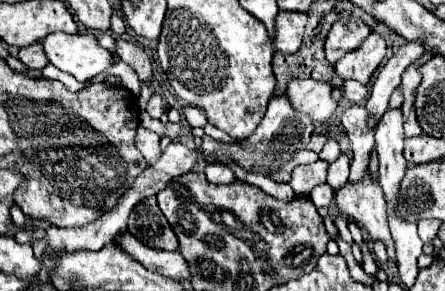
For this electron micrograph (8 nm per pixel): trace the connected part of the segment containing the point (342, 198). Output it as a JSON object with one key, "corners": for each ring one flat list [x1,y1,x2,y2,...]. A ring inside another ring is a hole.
{"corners":[[365,174,363,182,347,184,343,190,335,192,335,204,339,216,355,222,371,242,381,242,387,248,387,256,391,262,397,262,395,242,391,238,387,226,387,206,385,196,379,184,375,184,369,174]]}

